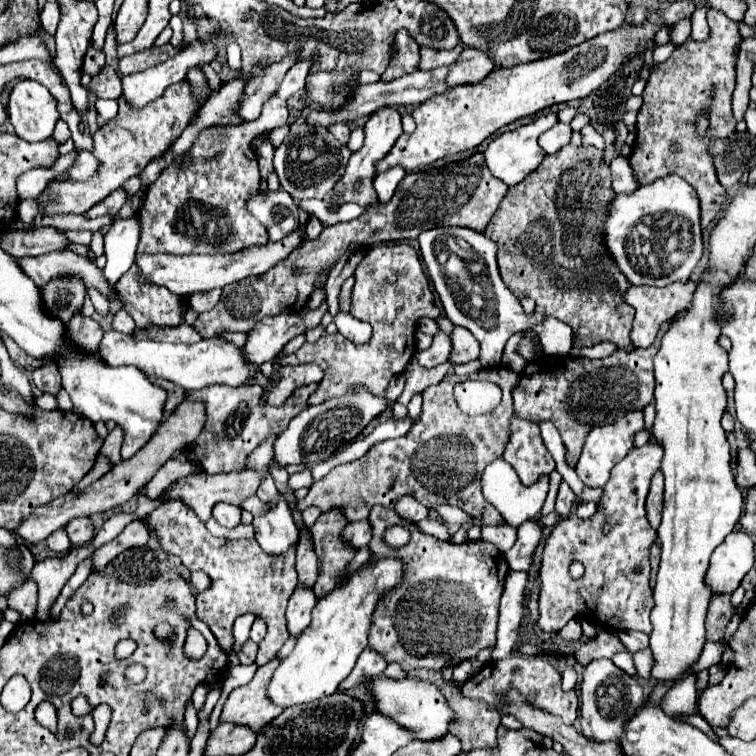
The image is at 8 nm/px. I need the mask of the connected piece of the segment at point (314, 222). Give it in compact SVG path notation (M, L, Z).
M308 212L308 224L306 224L308 238L310 238L310 240L312 240L312 238L318 238L318 236L320 236L320 232L322 232L322 228L324 228L324 224L316 218L316 214Z

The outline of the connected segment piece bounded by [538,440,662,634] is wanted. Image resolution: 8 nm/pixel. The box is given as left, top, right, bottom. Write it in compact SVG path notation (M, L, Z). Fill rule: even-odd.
M650 440L646 446L634 448L620 464L612 468L612 476L608 484L604 486L604 496L598 502L598 512L590 520L578 520L578 516L568 516L568 520L560 520L554 530L550 532L548 540L544 542L544 554L542 554L542 568L540 568L540 580L542 580L542 590L540 590L540 600L538 600L538 626L544 632L560 630L570 618L576 614L586 614L592 620L598 620L604 626L610 626L612 630L640 630L650 634L652 624L650 624L650 610L654 606L652 590L650 590L650 546L656 542L658 532L650 528L650 522L646 520L646 494L650 486L650 478L660 470L662 462L662 448ZM602 524L610 526L610 532L602 532ZM572 560L580 560L586 568L582 580L572 580L568 574L568 566Z

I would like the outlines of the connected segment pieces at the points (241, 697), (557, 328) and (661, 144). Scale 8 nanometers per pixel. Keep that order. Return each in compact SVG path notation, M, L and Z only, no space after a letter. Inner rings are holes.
M274 658L270 664L260 666L248 684L234 688L224 704L220 720L232 724L246 724L252 730L260 730L270 720L274 720L274 716L280 716L284 708L278 708L268 698L268 684L278 664L280 660Z
M434 228L434 230L424 230L418 236L418 242L430 280L434 282L434 288L442 300L446 318L456 326L468 328L478 338L480 342L478 360L482 368L500 366L506 340L514 332L522 332L526 328L532 328L540 336L546 356L566 356L570 352L572 330L564 322L556 318L546 318L538 312L534 312L532 316L524 314L522 306L518 304L518 298L510 292L510 288L506 288L506 284L500 278L498 262L496 262L498 246L490 238L470 228ZM458 240L468 242L476 256L474 258L460 256L458 262L458 244L456 244Z
M708 10L708 26L710 36L704 42L688 38L664 64L652 70L644 88L644 104L638 110L638 136L630 154L630 164L640 184L652 184L658 176L678 174L698 192L702 228L712 228L726 204L726 190L714 174L710 144L736 130L730 102L736 84L736 48L742 42L736 22L720 10ZM700 114L706 114L710 122L702 136L696 126ZM672 144L678 144L676 152L670 148Z

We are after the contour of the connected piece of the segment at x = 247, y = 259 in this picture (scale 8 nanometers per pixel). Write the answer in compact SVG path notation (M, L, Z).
M300 230L292 232L278 242L268 242L266 246L248 248L244 252L236 252L230 256L172 256L172 254L136 254L136 264L140 270L160 286L166 286L176 296L190 296L194 292L224 288L230 282L238 282L246 276L258 276L278 264L300 244Z

